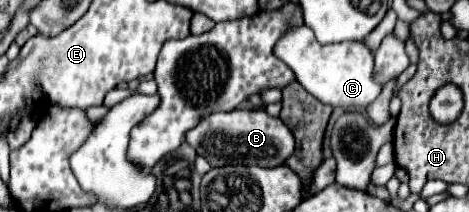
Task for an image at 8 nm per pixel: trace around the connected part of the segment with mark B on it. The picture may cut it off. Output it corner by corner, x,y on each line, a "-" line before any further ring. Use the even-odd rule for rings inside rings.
235,109
227,113
215,113
205,117
191,133
187,133
187,143
209,161
211,167
223,165
259,165
277,167
295,153
293,133
283,125
279,117
267,115
263,109

